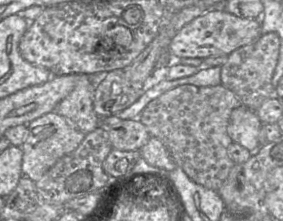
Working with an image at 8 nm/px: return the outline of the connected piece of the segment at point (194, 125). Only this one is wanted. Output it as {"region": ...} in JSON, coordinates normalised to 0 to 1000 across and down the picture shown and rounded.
{"region":[[[650,380],[537,452],[488,538],[516,570],[534,620],[558,624],[583,656],[625,751],[640,756],[675,814],[724,851],[770,864],[830,747],[806,701],[806,665],[823,643],[802,575],[820,502],[852,475],[845,443],[781,380],[742,394]]]}

